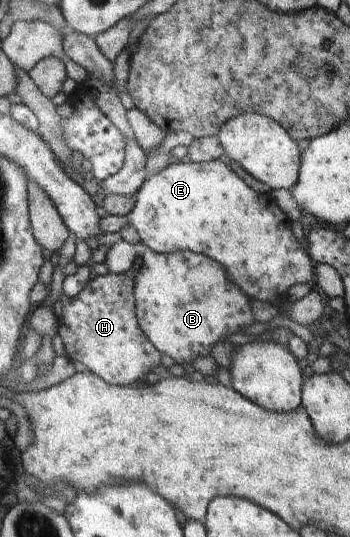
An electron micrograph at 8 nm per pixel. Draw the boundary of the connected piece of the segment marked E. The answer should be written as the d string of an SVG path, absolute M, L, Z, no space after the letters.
M184 159L170 163L165 169L146 178L134 196L134 206L127 215L102 217L99 219L99 229L115 232L123 229L123 226L134 227L140 242L158 254L185 250L203 253L217 261L229 279L247 297L278 307L287 302L289 287L297 284L311 285L314 281L312 259L291 233L291 222L286 219L286 215L268 196L249 188L221 159L203 163Z

